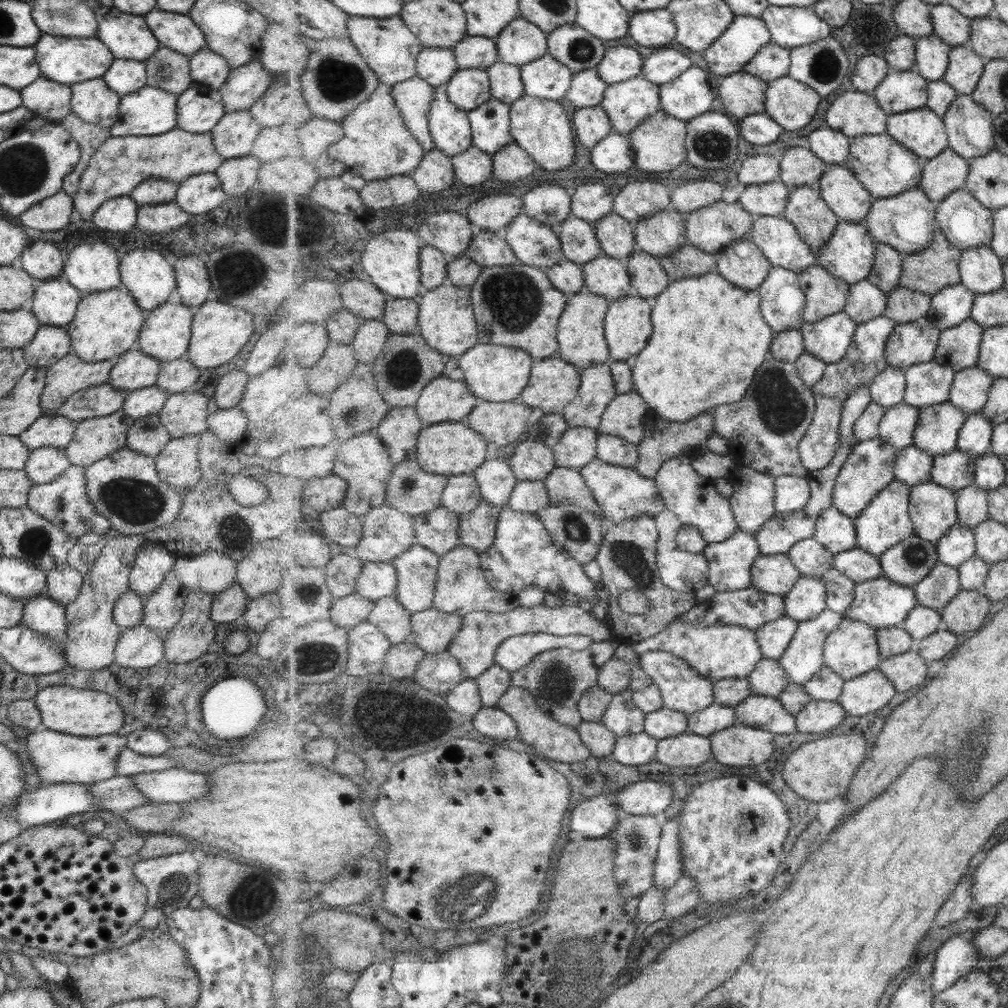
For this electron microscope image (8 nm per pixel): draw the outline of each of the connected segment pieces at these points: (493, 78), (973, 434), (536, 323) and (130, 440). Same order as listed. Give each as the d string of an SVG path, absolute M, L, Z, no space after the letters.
M498 60L488 67L487 71L490 76L492 96L501 102L512 105L526 94L522 67Z
M982 412L967 415L960 431L957 449L976 460L991 451L994 430L995 424Z
M521 262L509 268L483 267L480 278L469 289L481 343L525 349L535 360L558 355L558 331L567 305L566 294L547 276L545 269Z
M149 415L135 420L130 426L126 435L125 448L153 459L169 440L168 433L161 426L158 415Z

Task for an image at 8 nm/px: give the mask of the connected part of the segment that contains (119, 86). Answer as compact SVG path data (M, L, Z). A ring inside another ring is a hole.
M113 59L102 76L109 90L120 97L137 92L146 85L144 62L135 60Z

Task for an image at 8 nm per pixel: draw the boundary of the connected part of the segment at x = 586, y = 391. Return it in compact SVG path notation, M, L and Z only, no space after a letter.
M611 362L584 369L581 378L579 395L565 408L563 415L569 427L586 427L598 431L602 416L618 396Z

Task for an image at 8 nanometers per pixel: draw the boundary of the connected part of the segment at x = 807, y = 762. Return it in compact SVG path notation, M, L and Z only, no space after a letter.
M841 733L841 736L825 737L798 744L795 752L784 764L783 776L786 783L811 802L829 802L837 798L845 798L860 766L865 763L869 753L868 740L859 734Z

